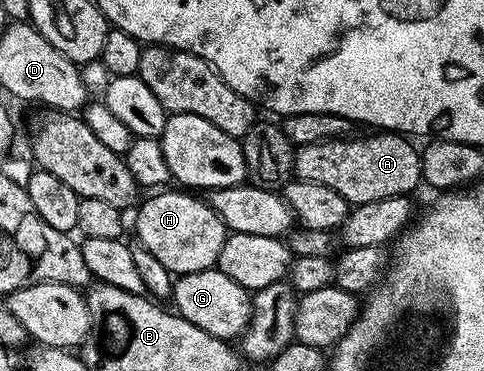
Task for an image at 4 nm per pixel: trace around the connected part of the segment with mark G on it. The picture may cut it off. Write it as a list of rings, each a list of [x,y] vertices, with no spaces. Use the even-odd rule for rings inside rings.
[[[218,267],[178,274],[171,286],[170,300],[175,301],[173,309],[179,316],[189,319],[193,327],[201,327],[201,331],[209,331],[209,335],[222,341],[234,342],[242,338],[251,322],[252,294],[245,287],[241,287],[241,283],[229,279],[229,275],[225,275],[225,271]]]

